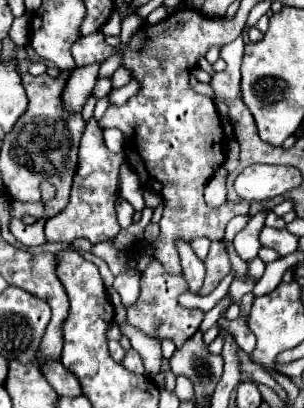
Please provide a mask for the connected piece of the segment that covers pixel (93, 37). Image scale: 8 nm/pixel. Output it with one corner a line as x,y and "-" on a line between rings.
100,31
82,36
80,42
76,42
72,46
72,56
76,60
76,66
88,66
94,62
104,62
104,58
108,58
112,52
116,52
116,48
110,48
104,42
103,33

